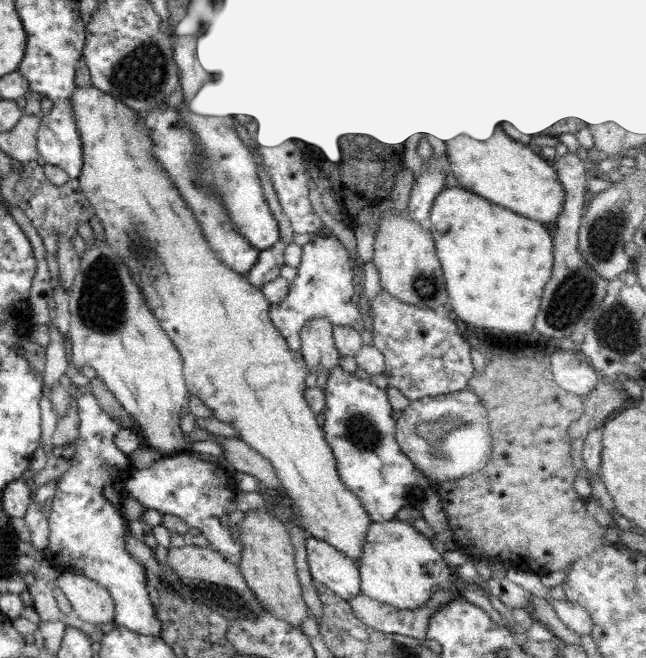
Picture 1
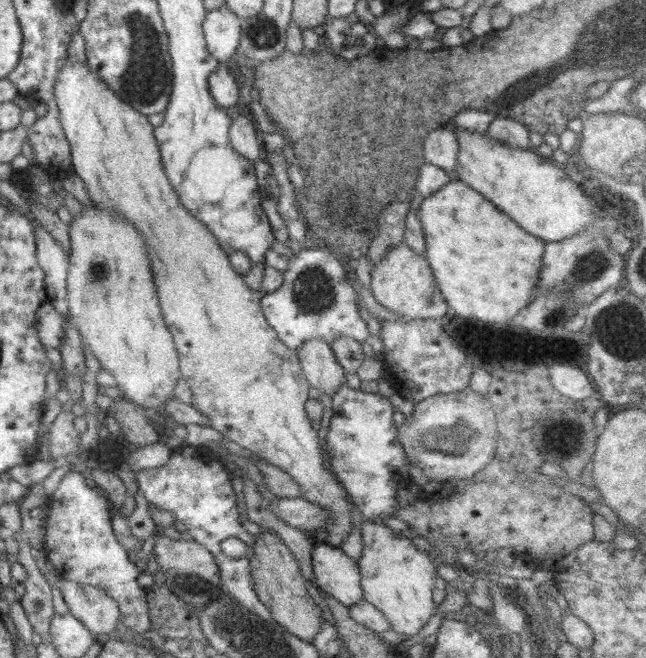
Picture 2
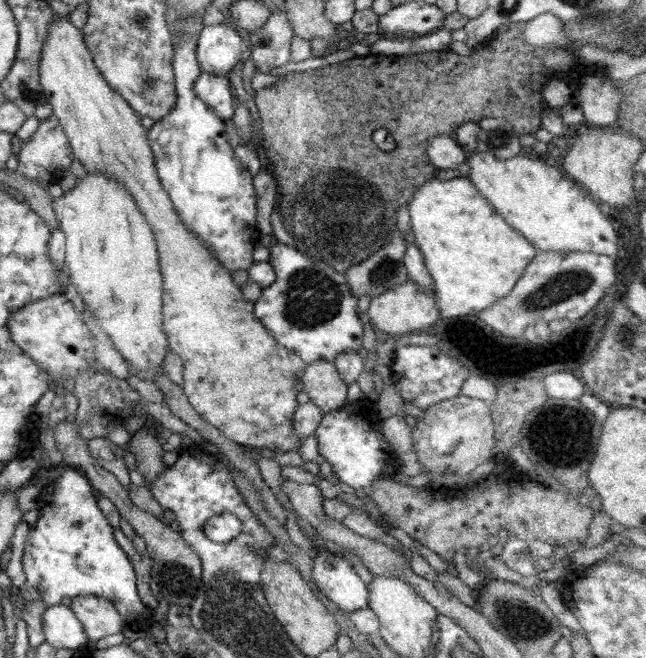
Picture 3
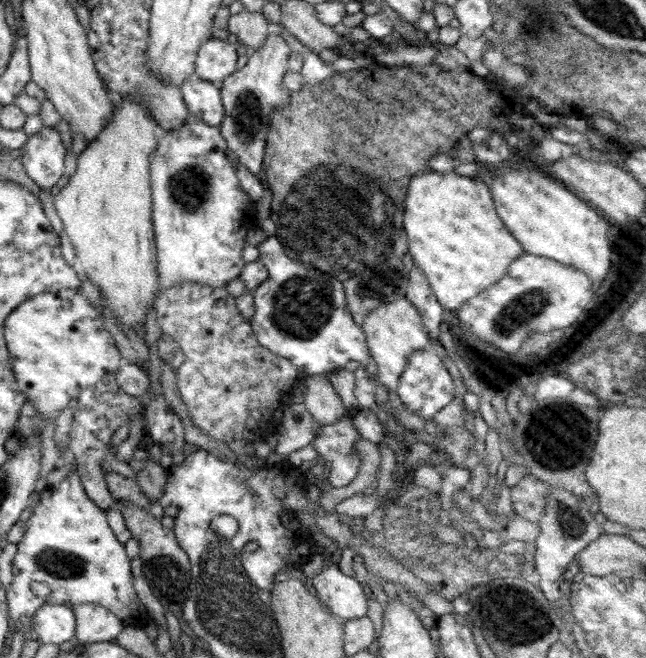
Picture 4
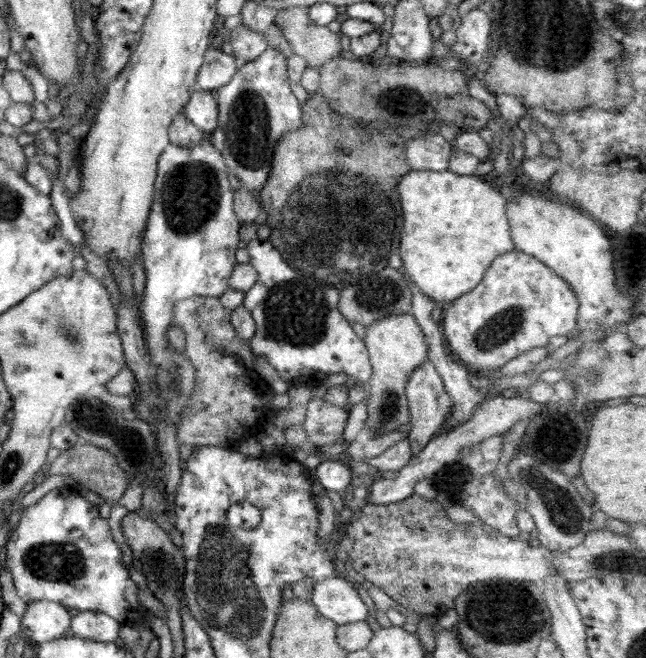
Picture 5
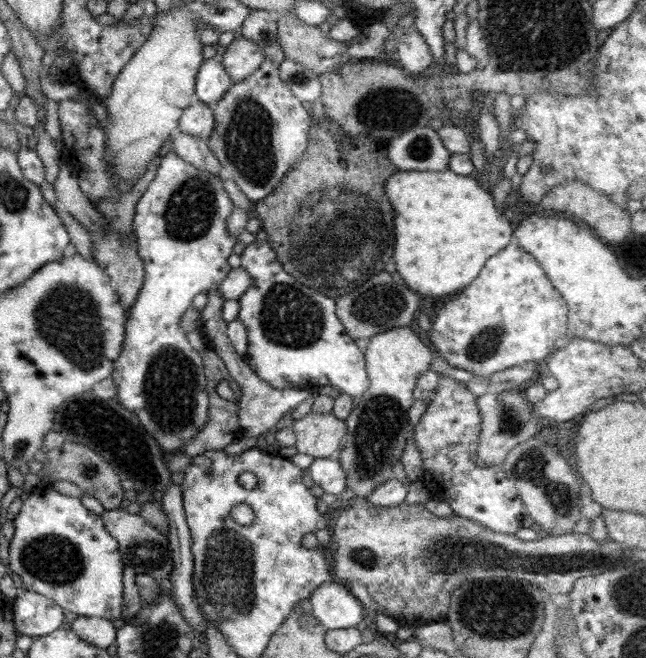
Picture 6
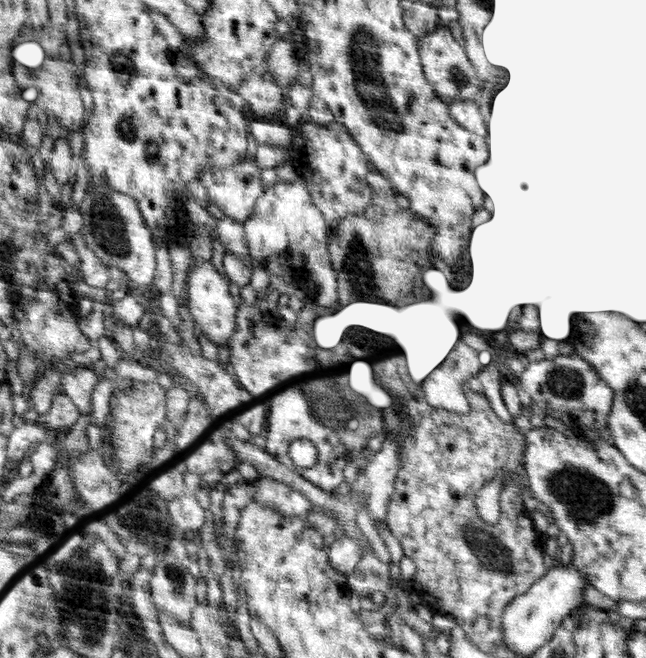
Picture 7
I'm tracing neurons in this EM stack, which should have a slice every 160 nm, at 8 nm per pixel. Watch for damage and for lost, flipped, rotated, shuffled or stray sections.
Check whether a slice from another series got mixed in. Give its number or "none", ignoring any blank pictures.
7

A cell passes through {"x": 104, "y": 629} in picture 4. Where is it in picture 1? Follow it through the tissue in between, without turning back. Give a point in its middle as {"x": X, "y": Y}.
{"x": 89, "y": 602}

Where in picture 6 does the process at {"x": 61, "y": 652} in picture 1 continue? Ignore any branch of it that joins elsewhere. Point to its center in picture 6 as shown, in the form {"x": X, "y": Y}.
{"x": 33, "y": 615}

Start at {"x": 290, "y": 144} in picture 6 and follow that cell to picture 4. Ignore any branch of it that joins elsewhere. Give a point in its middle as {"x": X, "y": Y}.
{"x": 248, "y": 96}

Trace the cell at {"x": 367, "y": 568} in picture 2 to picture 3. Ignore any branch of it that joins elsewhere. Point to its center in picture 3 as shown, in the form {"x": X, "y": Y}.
{"x": 406, "y": 622}

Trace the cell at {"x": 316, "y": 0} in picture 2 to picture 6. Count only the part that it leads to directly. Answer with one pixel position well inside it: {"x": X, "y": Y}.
{"x": 307, "y": 45}

